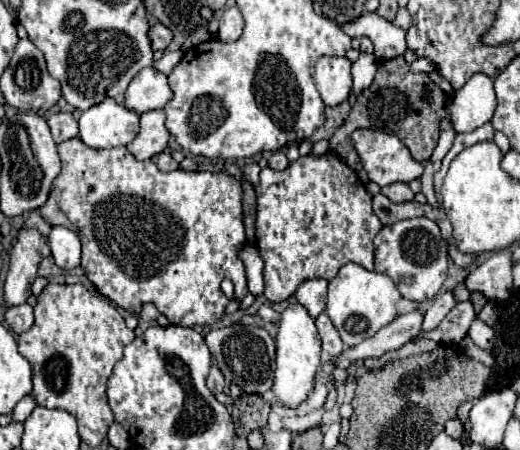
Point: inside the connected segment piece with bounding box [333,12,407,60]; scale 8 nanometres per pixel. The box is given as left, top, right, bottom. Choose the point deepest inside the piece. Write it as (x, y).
(389, 41)

